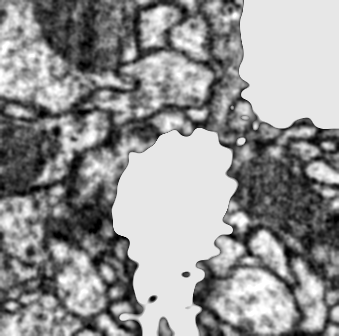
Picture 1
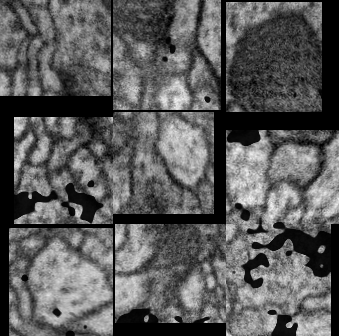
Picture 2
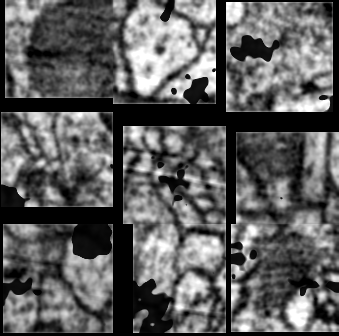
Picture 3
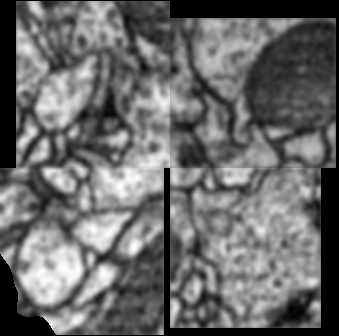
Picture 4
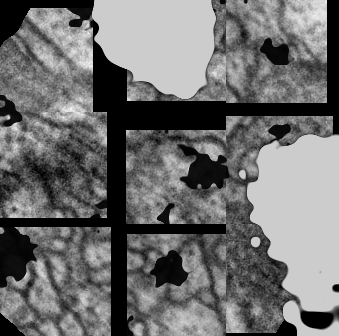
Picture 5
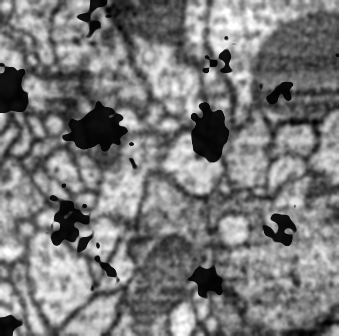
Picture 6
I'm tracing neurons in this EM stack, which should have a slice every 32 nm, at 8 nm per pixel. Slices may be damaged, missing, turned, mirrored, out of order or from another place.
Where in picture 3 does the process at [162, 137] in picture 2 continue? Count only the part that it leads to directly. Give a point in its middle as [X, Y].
[92, 275]

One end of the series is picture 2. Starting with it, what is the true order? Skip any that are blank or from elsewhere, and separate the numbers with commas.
2, 3, 6, 5, 1, 4

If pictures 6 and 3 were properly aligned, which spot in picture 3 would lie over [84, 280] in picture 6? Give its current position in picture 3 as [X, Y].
[187, 41]

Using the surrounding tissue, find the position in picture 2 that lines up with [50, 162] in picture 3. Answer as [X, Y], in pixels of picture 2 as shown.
[46, 41]

